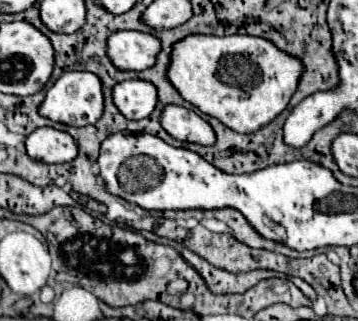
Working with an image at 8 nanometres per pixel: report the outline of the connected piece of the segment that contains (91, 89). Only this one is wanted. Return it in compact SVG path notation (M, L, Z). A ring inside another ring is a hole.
M67 71L47 91L45 101L39 107L39 113L43 117L49 117L53 121L61 121L65 125L85 127L85 125L93 125L103 115L103 107L105 107L103 103L105 103L103 85L95 73L91 73L91 71Z

